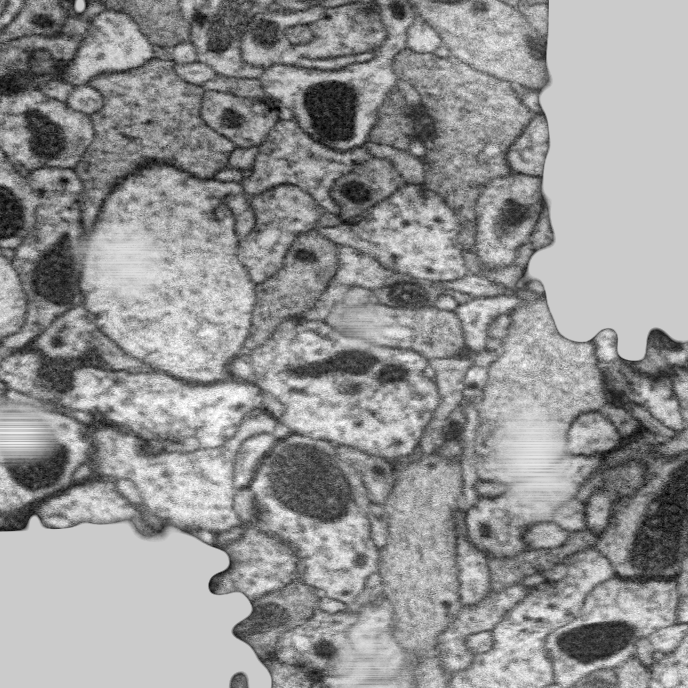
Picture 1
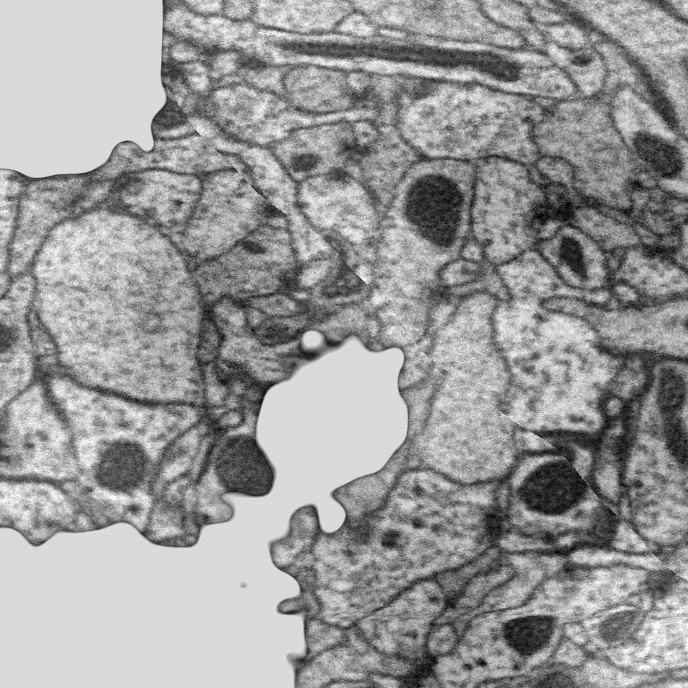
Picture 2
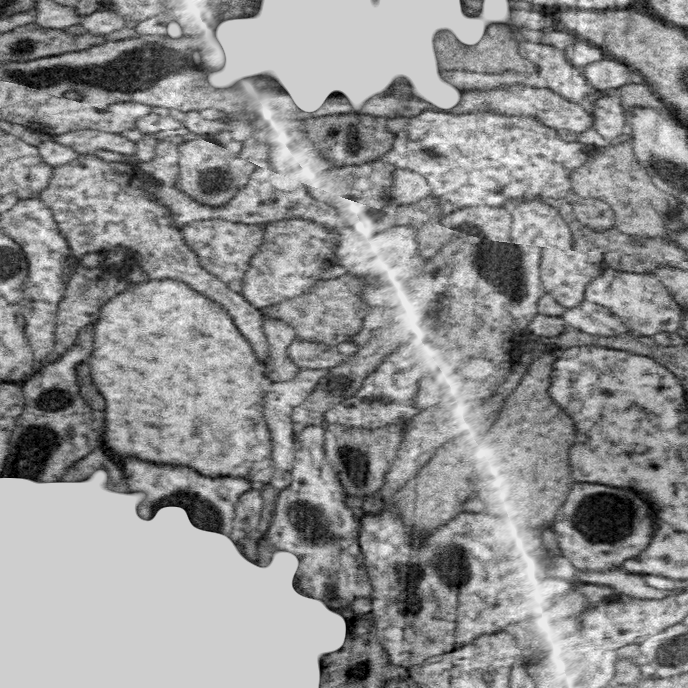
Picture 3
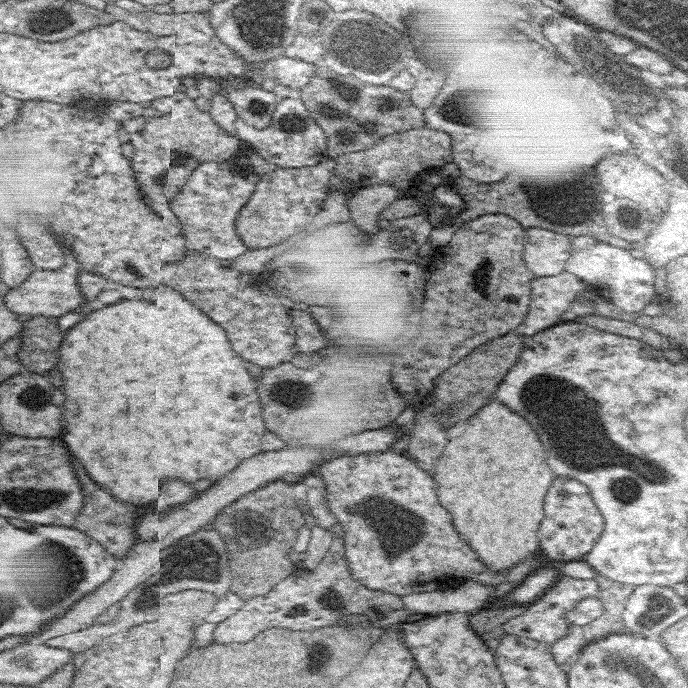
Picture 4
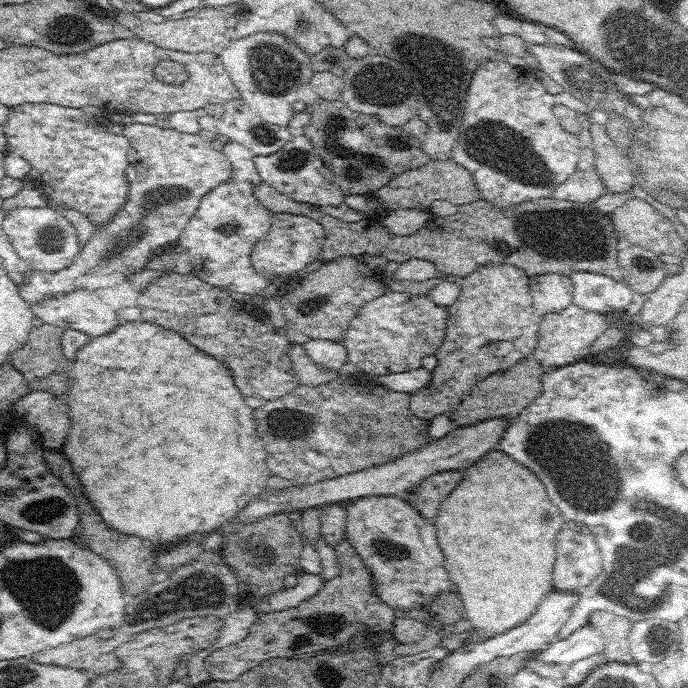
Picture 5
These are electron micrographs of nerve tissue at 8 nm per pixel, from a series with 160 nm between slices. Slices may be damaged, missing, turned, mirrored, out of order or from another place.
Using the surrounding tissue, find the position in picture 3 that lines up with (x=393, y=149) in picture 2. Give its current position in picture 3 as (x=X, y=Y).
(x=431, y=191)

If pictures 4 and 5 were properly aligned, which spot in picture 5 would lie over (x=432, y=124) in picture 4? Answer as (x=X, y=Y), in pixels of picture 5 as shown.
(x=447, y=159)

